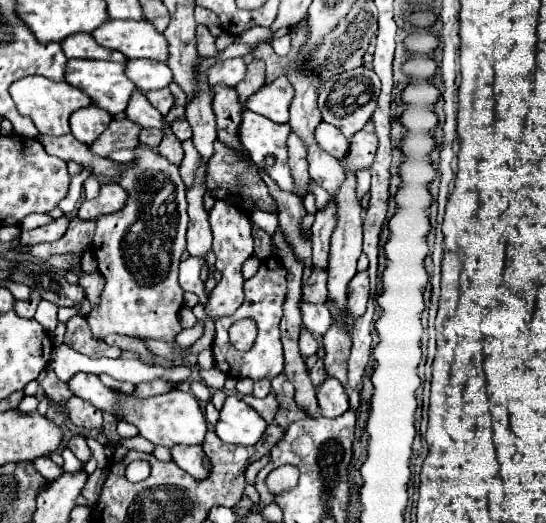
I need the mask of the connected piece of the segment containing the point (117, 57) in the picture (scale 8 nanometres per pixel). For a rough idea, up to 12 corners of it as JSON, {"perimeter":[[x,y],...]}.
{"perimeter":[[72,34],[60,46],[66,58],[126,60],[98,46],[90,34]]}

